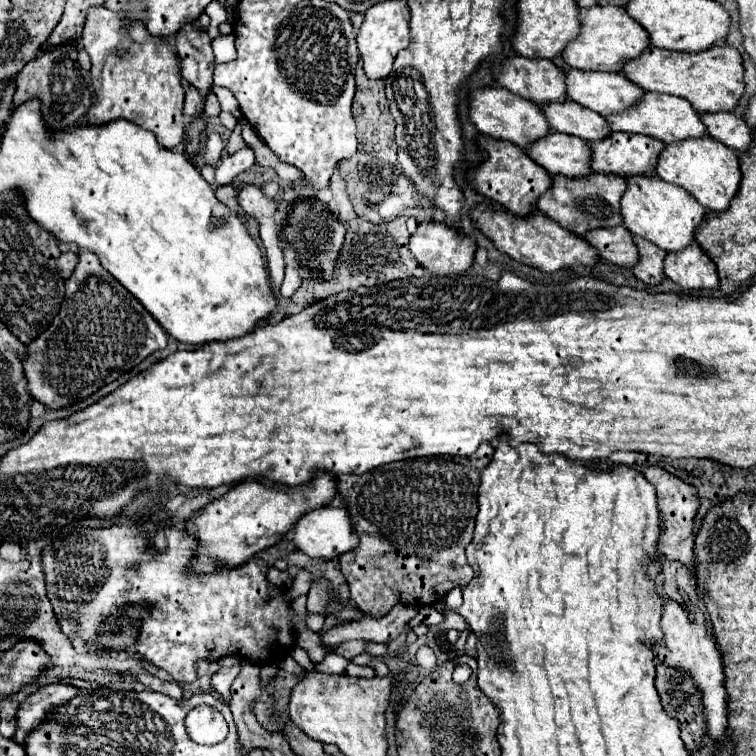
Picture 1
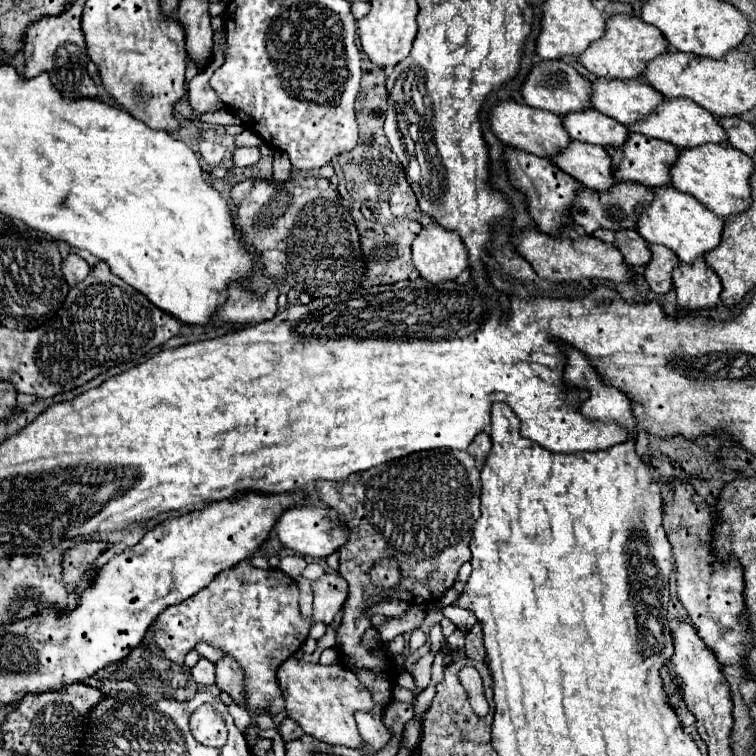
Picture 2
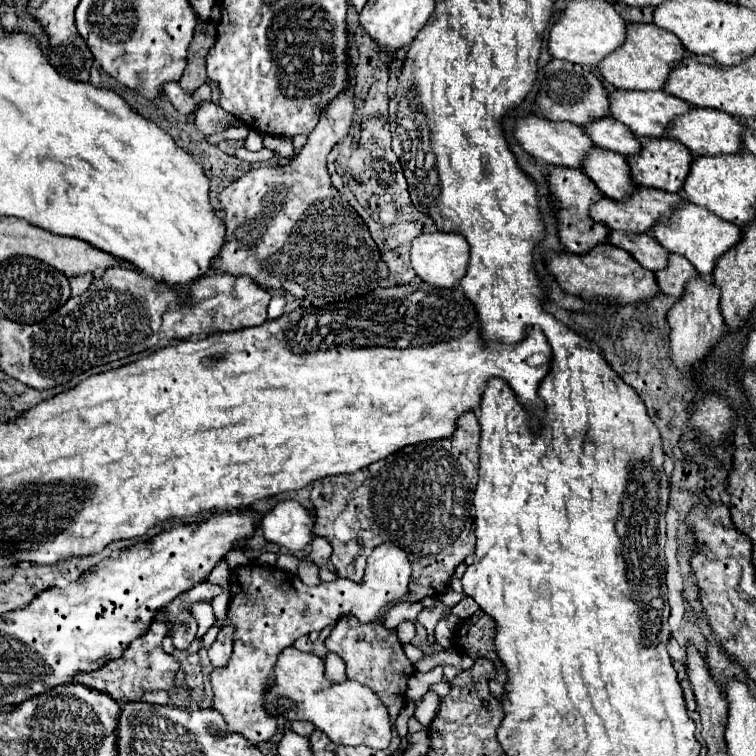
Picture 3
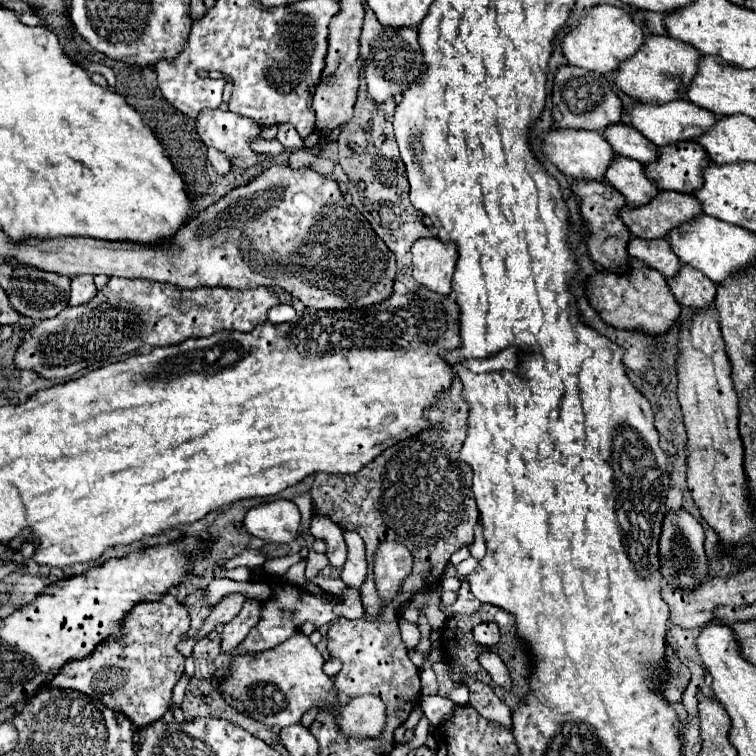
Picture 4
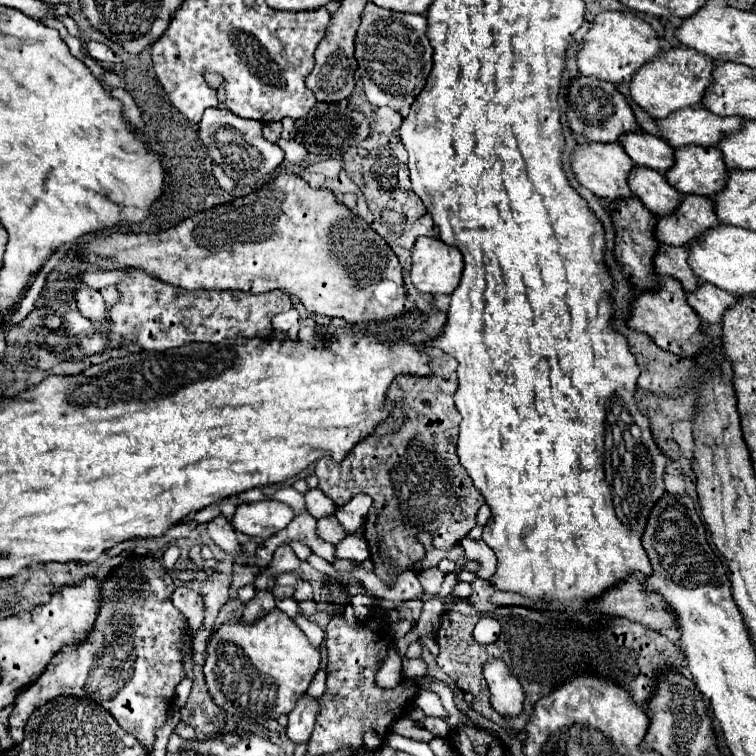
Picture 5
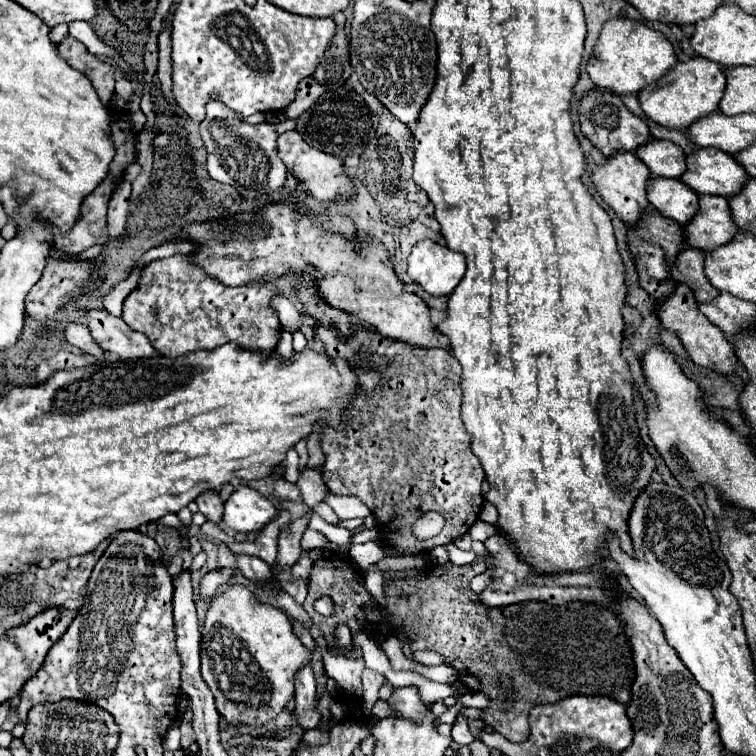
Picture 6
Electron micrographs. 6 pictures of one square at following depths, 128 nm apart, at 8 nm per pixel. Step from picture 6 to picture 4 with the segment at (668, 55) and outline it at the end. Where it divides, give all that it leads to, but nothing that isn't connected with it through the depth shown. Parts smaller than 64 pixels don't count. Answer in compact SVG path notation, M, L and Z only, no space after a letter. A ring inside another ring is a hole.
M602 4L588 10L580 24L568 32L568 36L562 40L562 52L572 66L592 70L598 74L612 74L618 70L622 62L626 62L642 48L644 38L644 28L638 26L628 12L616 6Z

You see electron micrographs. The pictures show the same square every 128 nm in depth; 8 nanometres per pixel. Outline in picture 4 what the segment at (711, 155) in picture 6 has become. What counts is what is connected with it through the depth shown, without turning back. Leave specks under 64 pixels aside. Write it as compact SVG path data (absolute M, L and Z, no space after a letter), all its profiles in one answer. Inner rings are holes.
M692 140L692 142L670 144L668 148L660 148L660 160L644 166L644 170L646 170L646 176L652 182L656 182L656 186L660 190L674 190L674 192L688 192L688 194L692 194L698 188L702 188L702 184L704 184L704 170L706 170L708 164L710 164L708 152L700 144L696 144Z

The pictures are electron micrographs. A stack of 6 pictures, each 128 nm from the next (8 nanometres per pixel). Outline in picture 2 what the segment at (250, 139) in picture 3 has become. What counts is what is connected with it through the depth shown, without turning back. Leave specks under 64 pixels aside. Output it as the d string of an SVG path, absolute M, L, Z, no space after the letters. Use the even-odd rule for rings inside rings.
M236 148L234 150L234 166L238 168L246 168L246 166L254 166L260 160L260 148Z

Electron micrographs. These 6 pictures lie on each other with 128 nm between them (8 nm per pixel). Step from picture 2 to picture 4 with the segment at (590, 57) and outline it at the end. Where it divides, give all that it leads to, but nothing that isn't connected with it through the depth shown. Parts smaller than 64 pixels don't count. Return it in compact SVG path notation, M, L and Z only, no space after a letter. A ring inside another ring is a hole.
M646 36L640 52L624 62L616 70L616 84L622 92L632 96L644 104L666 104L672 100L686 98L686 90L696 76L696 68L700 64L700 52L680 40L670 36Z

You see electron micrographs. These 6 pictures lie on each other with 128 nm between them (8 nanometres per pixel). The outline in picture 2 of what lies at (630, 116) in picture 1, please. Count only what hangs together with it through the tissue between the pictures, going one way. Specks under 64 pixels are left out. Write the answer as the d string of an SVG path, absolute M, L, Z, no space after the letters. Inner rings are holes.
M672 98L672 100L664 100L664 104L660 108L656 108L656 112L648 120L642 120L640 124L634 124L628 130L630 132L640 132L644 136L666 140L666 142L674 144L676 148L686 150L686 148L698 148L698 146L704 146L704 144L726 144L728 134L720 126L722 124L718 122L718 118L714 114L704 112L704 108L694 104L692 100Z

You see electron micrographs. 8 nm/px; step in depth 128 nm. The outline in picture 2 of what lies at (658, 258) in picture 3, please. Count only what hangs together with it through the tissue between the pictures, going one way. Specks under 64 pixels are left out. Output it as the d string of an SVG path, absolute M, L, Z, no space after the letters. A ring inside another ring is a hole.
M596 230L594 236L600 238L602 242L614 244L630 266L646 266L652 258L648 244L642 240L642 236L636 230L618 230L618 232Z

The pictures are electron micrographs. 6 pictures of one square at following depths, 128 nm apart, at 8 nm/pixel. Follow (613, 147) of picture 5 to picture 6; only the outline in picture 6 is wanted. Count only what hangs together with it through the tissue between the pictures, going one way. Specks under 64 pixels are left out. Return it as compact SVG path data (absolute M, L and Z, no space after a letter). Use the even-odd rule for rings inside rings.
M618 152L616 156L610 156L592 174L592 182L596 184L598 194L630 226L634 226L644 216L644 212L648 212L652 208L648 202L650 178L652 178L650 170L644 166L644 162L634 152Z

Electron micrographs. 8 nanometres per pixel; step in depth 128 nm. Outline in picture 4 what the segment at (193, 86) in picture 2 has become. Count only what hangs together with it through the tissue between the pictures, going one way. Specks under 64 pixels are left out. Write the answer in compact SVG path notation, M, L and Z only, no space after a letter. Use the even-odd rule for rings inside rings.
M220 108L218 110L202 110L200 116L196 118L196 130L206 146L212 146L212 148L220 150L222 154L226 154L230 164L236 168L244 168L244 170L256 168L256 166L264 164L264 160L268 158L268 154L258 154L252 150L252 140L256 140L260 134L260 126L254 120L236 116L232 112L220 110Z

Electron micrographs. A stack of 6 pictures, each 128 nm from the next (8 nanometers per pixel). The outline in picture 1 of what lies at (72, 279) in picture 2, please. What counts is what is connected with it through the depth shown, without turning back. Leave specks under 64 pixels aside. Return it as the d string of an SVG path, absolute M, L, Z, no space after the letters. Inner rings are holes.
M72 252L62 254L58 258L58 274L60 274L60 278L64 278L64 280L70 278L76 266L78 266L78 256L76 254L72 254Z

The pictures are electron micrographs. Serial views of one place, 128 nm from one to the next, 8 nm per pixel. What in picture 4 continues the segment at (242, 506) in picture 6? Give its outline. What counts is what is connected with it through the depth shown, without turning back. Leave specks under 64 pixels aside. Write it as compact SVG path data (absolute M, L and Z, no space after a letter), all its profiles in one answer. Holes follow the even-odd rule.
M292 500L264 502L248 510L244 528L250 536L264 542L288 544L298 536L300 512Z

